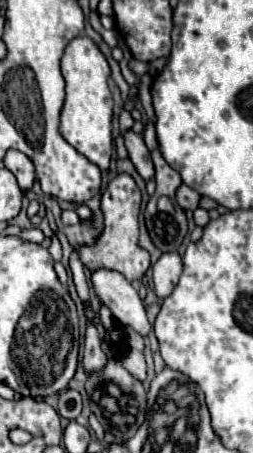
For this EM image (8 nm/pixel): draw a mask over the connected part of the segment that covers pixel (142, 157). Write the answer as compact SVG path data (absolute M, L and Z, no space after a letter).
M128 130L128 132L124 134L124 144L126 144L128 156L130 156L130 160L134 162L138 174L140 174L144 180L154 178L154 164L152 164L152 160L150 160L150 152L148 152L148 148L146 148L142 136L136 134L136 132L132 132L132 130Z

